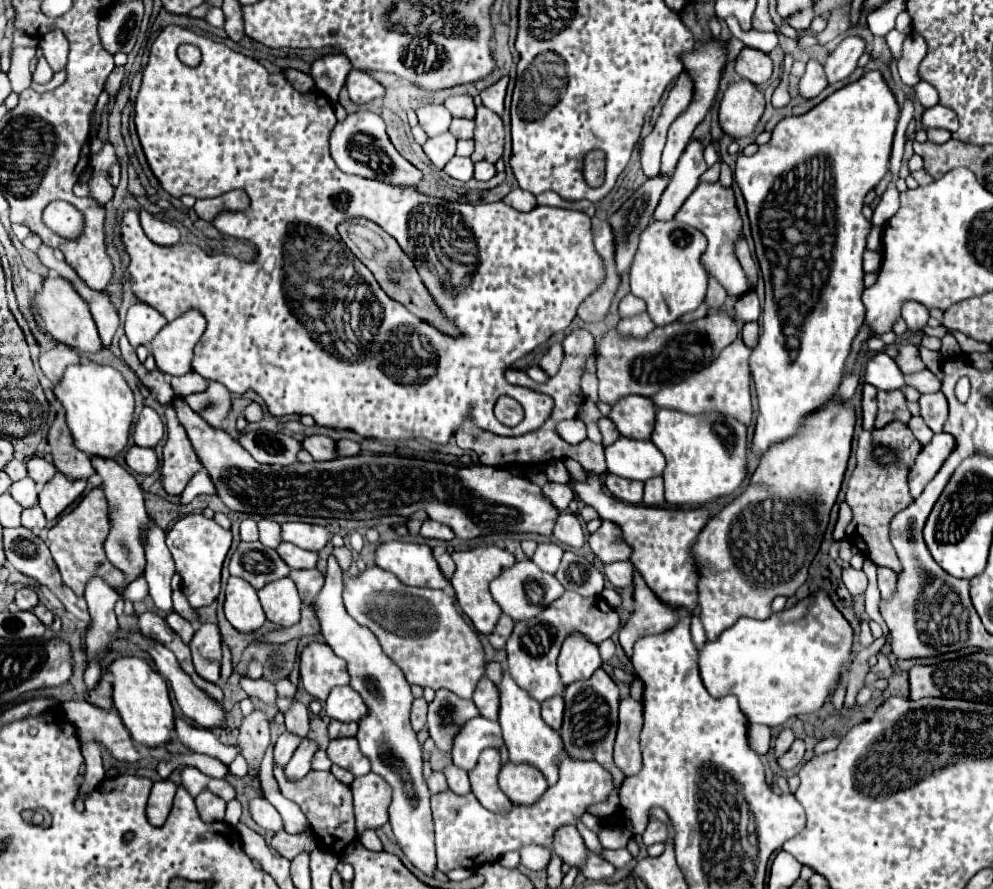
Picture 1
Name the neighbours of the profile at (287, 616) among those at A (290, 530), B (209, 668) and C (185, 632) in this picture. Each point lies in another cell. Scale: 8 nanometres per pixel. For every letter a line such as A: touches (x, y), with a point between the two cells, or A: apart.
A: apart
B: apart
C: apart

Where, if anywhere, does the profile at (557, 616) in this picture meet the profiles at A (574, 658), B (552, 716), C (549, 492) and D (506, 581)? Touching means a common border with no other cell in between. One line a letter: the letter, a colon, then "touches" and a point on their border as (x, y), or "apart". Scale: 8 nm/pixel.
A: touches (560, 650)
B: touches (551, 697)
C: apart
D: touches (542, 610)

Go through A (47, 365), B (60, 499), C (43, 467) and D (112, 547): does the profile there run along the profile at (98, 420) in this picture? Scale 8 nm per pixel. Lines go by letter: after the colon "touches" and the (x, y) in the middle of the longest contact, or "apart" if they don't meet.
A: touches (65, 369)
B: apart
C: apart
D: touches (102, 457)

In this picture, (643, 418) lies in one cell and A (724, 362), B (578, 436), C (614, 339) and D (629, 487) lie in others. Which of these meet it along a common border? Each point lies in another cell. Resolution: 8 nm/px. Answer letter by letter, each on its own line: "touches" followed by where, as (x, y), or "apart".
A: touches (653, 403)
B: apart
C: touches (630, 394)
D: apart

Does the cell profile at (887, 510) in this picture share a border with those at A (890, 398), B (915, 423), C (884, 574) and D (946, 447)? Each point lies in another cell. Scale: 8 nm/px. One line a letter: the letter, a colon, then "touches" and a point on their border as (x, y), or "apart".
A: touches (890, 422)
B: touches (913, 435)
C: touches (888, 567)
D: touches (909, 471)

